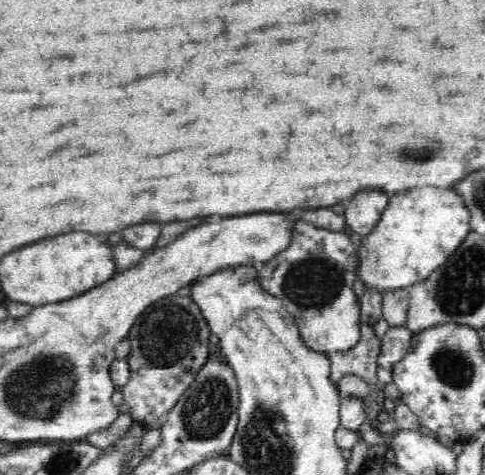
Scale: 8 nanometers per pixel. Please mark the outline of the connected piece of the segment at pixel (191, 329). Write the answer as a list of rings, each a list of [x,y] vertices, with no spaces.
[[[191,288],[189,290],[179,290],[179,294],[171,294],[169,298],[161,298],[159,302],[151,302],[147,310],[137,318],[129,332],[131,340],[131,354],[129,354],[129,368],[133,370],[133,378],[125,388],[119,390],[119,400],[129,404],[129,414],[135,420],[151,422],[151,426],[161,428],[165,422],[163,418],[177,406],[177,402],[183,398],[183,394],[193,386],[197,374],[203,370],[207,360],[211,358],[209,354],[209,342],[213,342],[213,332],[203,316],[201,306],[191,298]]]

